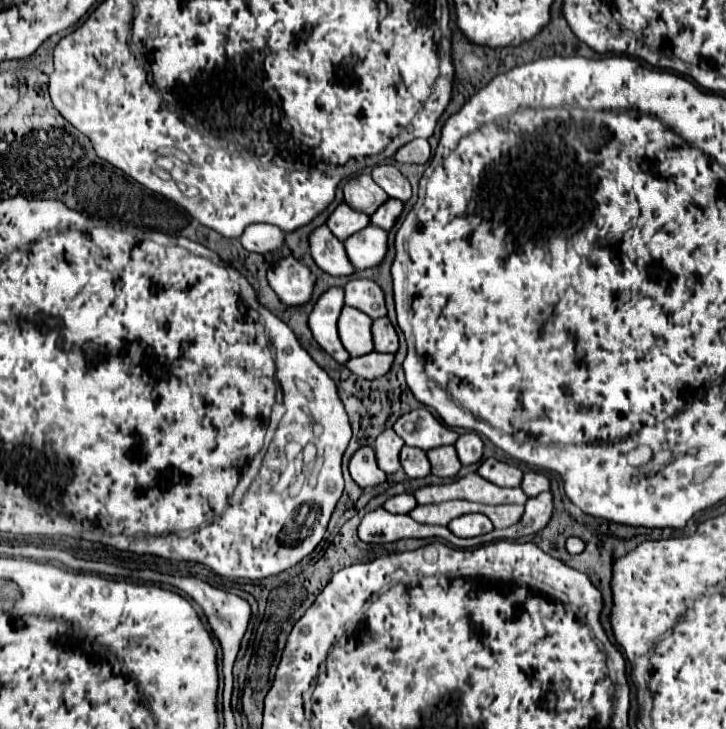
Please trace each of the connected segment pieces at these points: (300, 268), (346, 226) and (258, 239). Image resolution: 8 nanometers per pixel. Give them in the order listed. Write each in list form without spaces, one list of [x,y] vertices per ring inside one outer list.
[[[295,257],[279,259],[267,273],[269,285],[279,297],[279,301],[287,307],[305,305],[313,293],[313,277],[311,271],[299,263]]]
[[[341,203],[341,205],[333,211],[333,215],[329,217],[327,227],[331,229],[331,233],[333,233],[339,241],[345,241],[345,239],[349,239],[351,235],[355,235],[357,231],[369,227],[369,223],[371,223],[371,221],[369,221],[369,215],[347,207],[347,203]]]
[[[251,225],[243,235],[241,235],[241,245],[251,251],[251,253],[259,253],[259,255],[267,255],[267,253],[275,253],[283,247],[285,243],[285,233],[275,227],[275,225]]]

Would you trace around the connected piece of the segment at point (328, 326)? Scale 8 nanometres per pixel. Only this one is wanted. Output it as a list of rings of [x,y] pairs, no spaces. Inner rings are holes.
[[[327,289],[315,303],[313,313],[309,315],[309,327],[313,331],[315,341],[341,365],[345,365],[351,355],[341,345],[337,333],[337,319],[343,309],[343,289]]]

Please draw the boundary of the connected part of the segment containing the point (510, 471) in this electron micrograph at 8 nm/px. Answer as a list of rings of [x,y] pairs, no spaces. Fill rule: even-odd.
[[[487,459],[481,467],[479,467],[479,475],[499,487],[519,487],[523,481],[523,471],[507,465],[503,461],[497,459]]]

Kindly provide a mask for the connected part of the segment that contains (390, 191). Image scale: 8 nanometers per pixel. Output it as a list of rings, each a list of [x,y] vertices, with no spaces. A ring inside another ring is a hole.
[[[377,165],[371,177],[389,197],[399,201],[407,201],[411,197],[411,185],[395,165]]]

